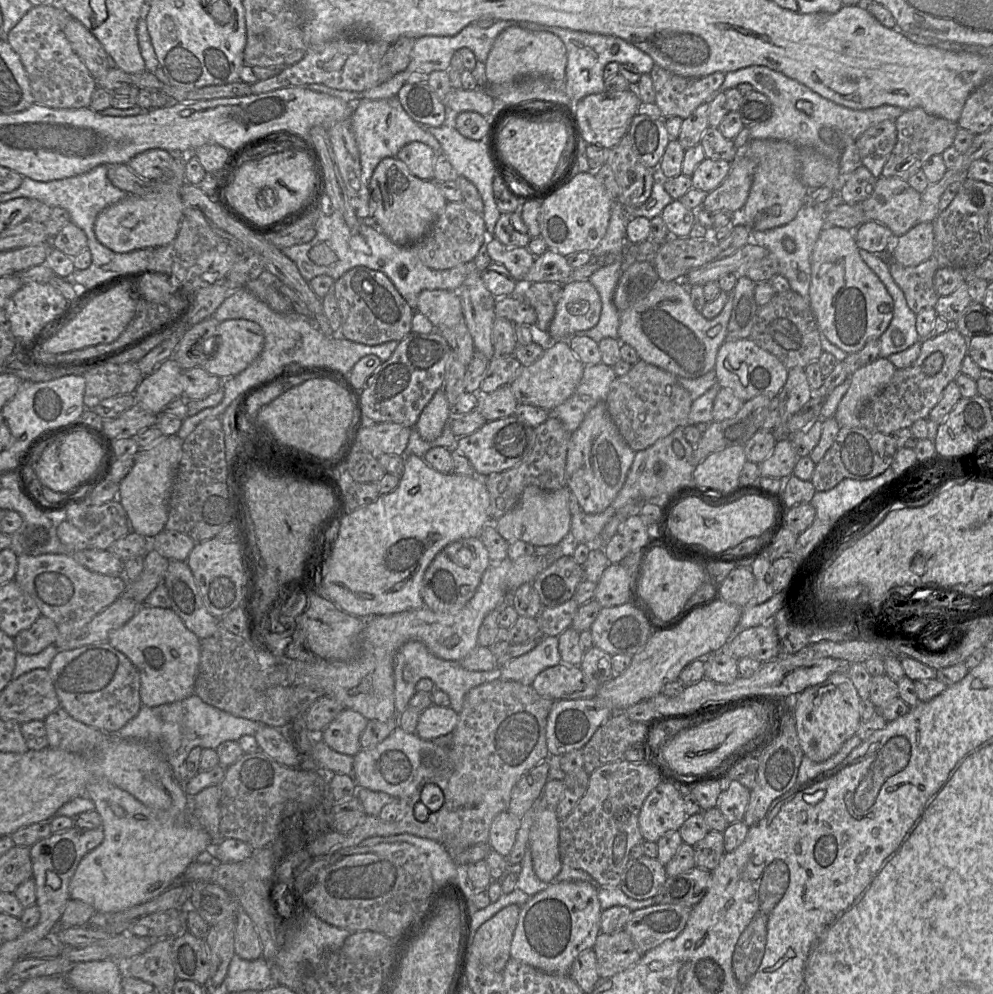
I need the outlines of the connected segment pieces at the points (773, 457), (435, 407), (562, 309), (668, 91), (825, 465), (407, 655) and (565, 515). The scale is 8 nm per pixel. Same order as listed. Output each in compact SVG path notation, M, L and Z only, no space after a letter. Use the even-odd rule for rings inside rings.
M789 438L778 440L772 454L758 464L760 475L787 480L799 458Z
M439 389L420 413L414 428L423 440L433 441L441 435L452 411L443 389Z
M570 280L563 284L548 335L553 341L567 341L579 331L592 329L599 322L601 309L599 293L589 280Z
M655 64L649 73L655 90L655 104L662 113L662 119L680 117L686 119L702 103L710 100L720 90L725 73L717 71L704 77L684 77L674 74Z
M841 427L832 446L815 465L811 478L816 491L833 489L844 479L868 480L888 469L897 453L897 446L891 435L871 431L863 427Z
M416 640L408 641L398 649L394 657L393 673L395 681L395 708L399 714L402 714L409 707L410 699L417 692L415 685L420 679L430 679L437 689L446 693L450 699L450 708L459 714L462 710L464 697L469 690L501 678L501 668L491 671L467 670L459 662L436 657L422 642ZM406 666L410 666L413 669L413 677L409 682L403 678L403 670Z
M527 486L516 506L492 523L508 543L521 540L534 546L556 546L566 542L570 535L572 517L568 506L569 492L567 486L552 491Z

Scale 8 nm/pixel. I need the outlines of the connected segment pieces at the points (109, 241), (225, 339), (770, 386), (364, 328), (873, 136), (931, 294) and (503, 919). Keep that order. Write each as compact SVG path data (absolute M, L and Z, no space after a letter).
M170 152L174 161L171 165L170 176L162 179L152 180L156 182L155 190L148 195L129 195L121 201L105 208L97 216L94 231L98 241L110 250L123 253L134 250L155 248L172 242L179 230L183 218L183 201L180 196L180 188L187 183L185 180L185 162L188 153Z
M244 319L224 320L217 324L214 349L201 350L205 354L209 352L210 359L198 367L226 380L245 370L263 347L264 333L260 325Z
M739 339L725 341L720 346L714 371L721 387L732 390L742 401L747 401L759 395L776 397L786 383L789 370L776 356L751 339Z
M363 266L354 267L334 282L332 292L341 311L341 327L338 333L340 336L361 344L379 345L392 340L401 341L411 332L415 311L384 273Z
M885 120L867 129L856 140L862 165L878 178L897 142L896 121Z
M933 256L914 267L903 266L895 261L889 264L891 276L903 291L909 308L916 315L923 309L935 308L938 302L934 275L939 268Z
M512 904L500 911L484 922L475 932L471 930L469 936L470 947L476 948L476 955L480 961L489 969L502 972L510 958L510 947L513 934L516 929L521 906Z

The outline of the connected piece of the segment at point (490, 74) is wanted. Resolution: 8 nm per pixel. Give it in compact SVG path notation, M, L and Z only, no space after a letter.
M509 27L494 41L485 61L485 70L488 84L509 83L527 76L542 76L555 81L564 81L566 65L567 50L558 36L545 31Z

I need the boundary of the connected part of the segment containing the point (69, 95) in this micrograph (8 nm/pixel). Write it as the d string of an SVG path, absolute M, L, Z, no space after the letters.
M57 4L33 6L9 31L6 41L20 57L21 63L29 78L34 103L55 109L88 108L90 107L92 94L97 88L96 79L73 51L63 32L68 18L73 17Z

